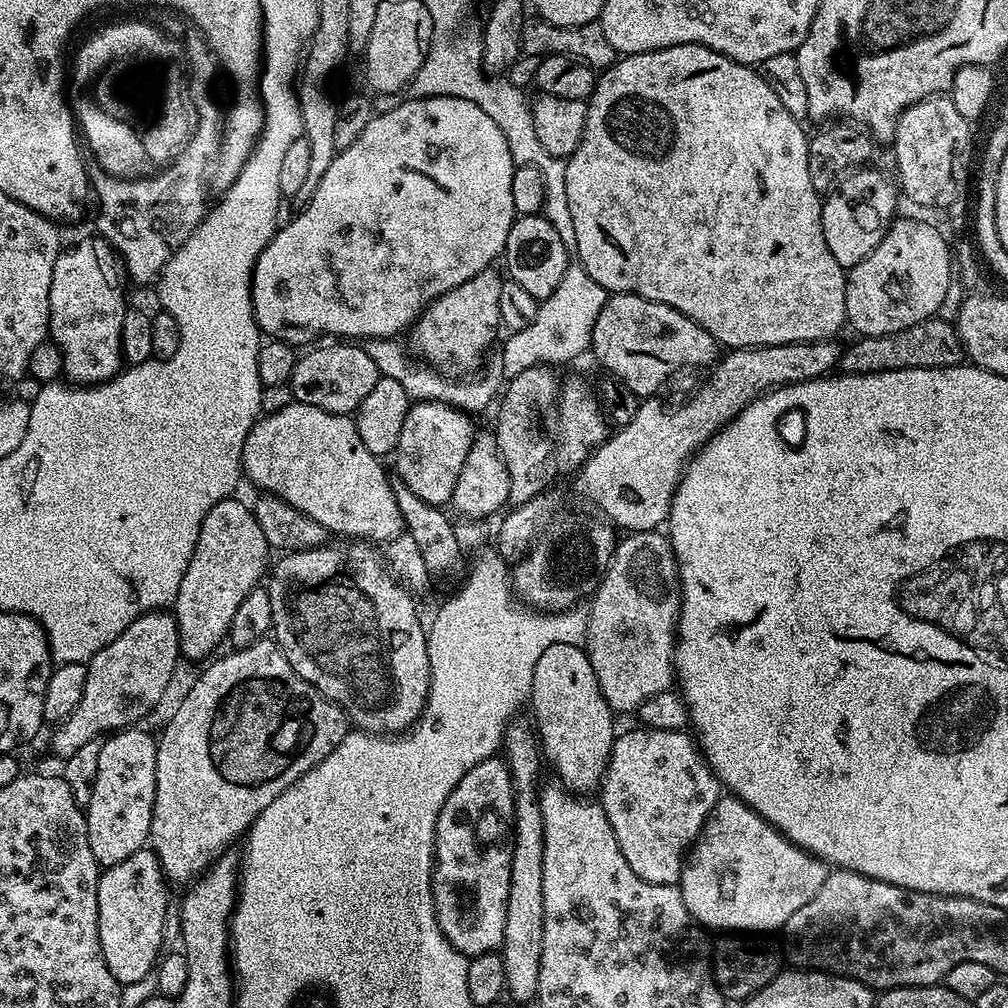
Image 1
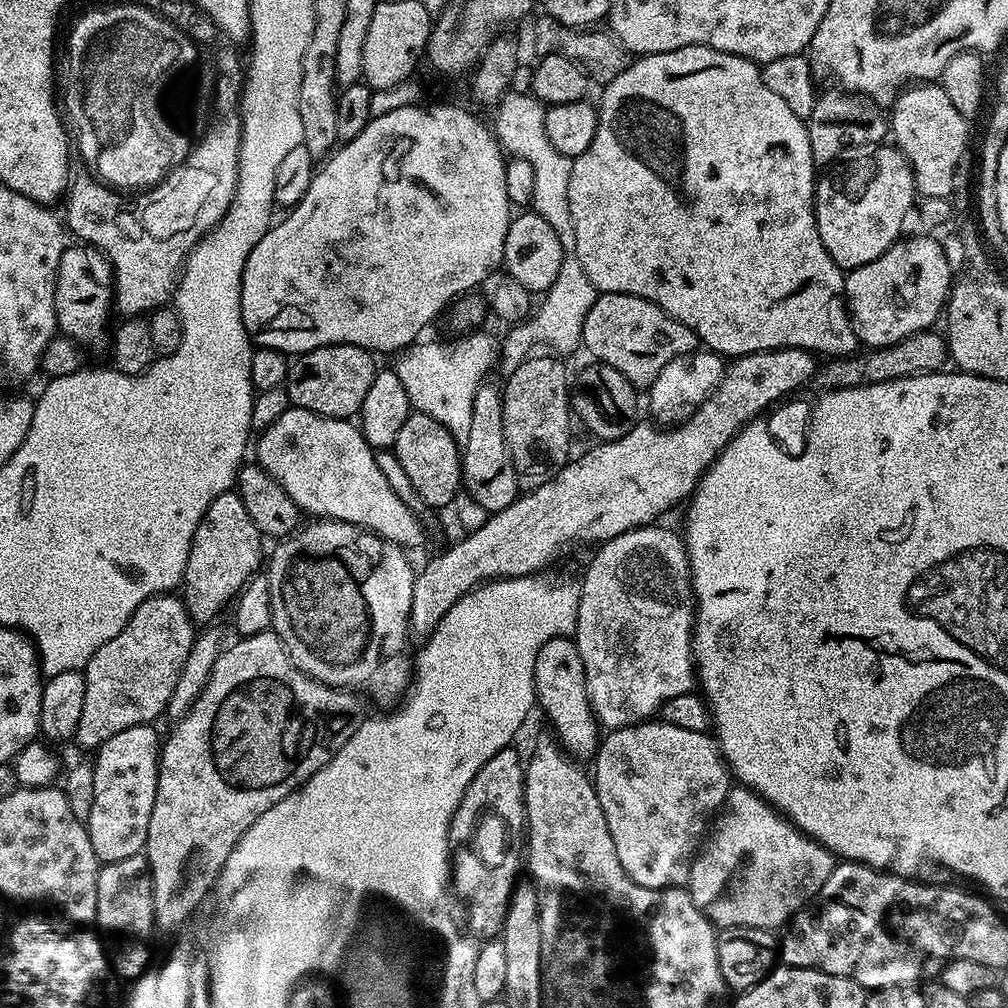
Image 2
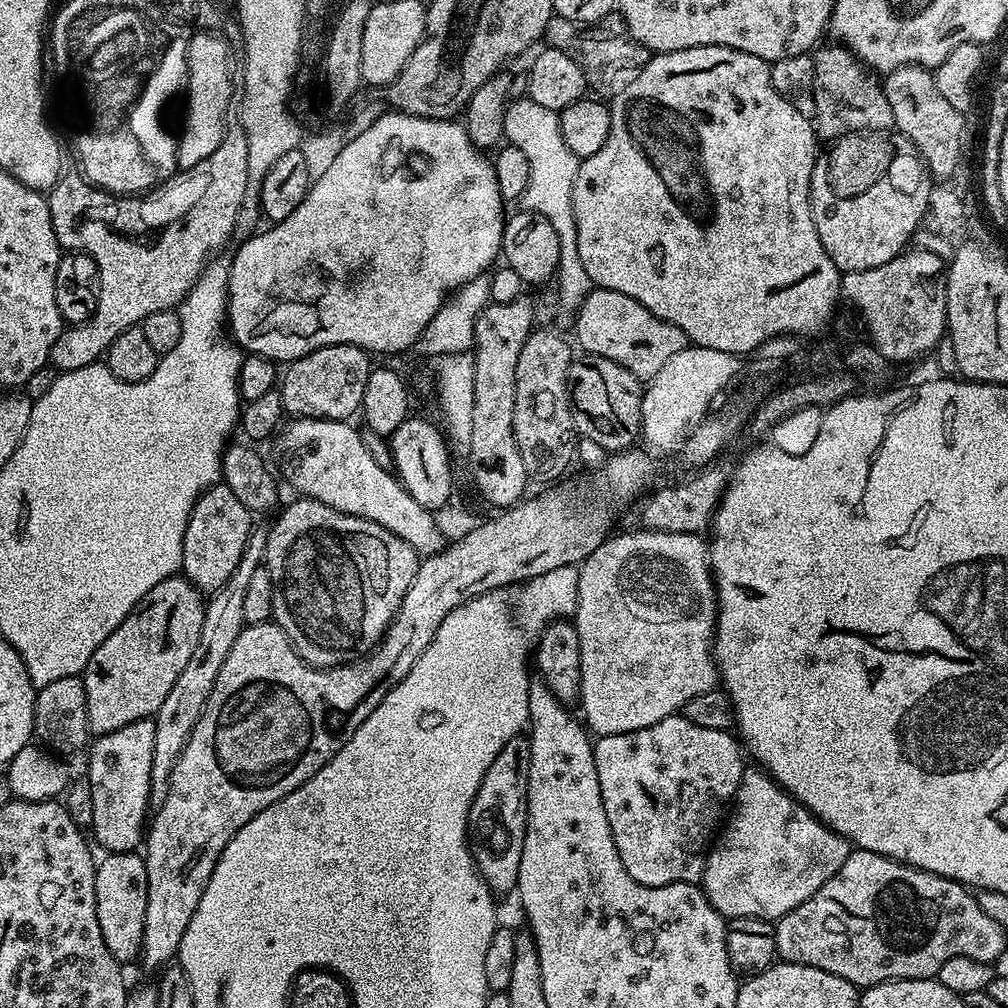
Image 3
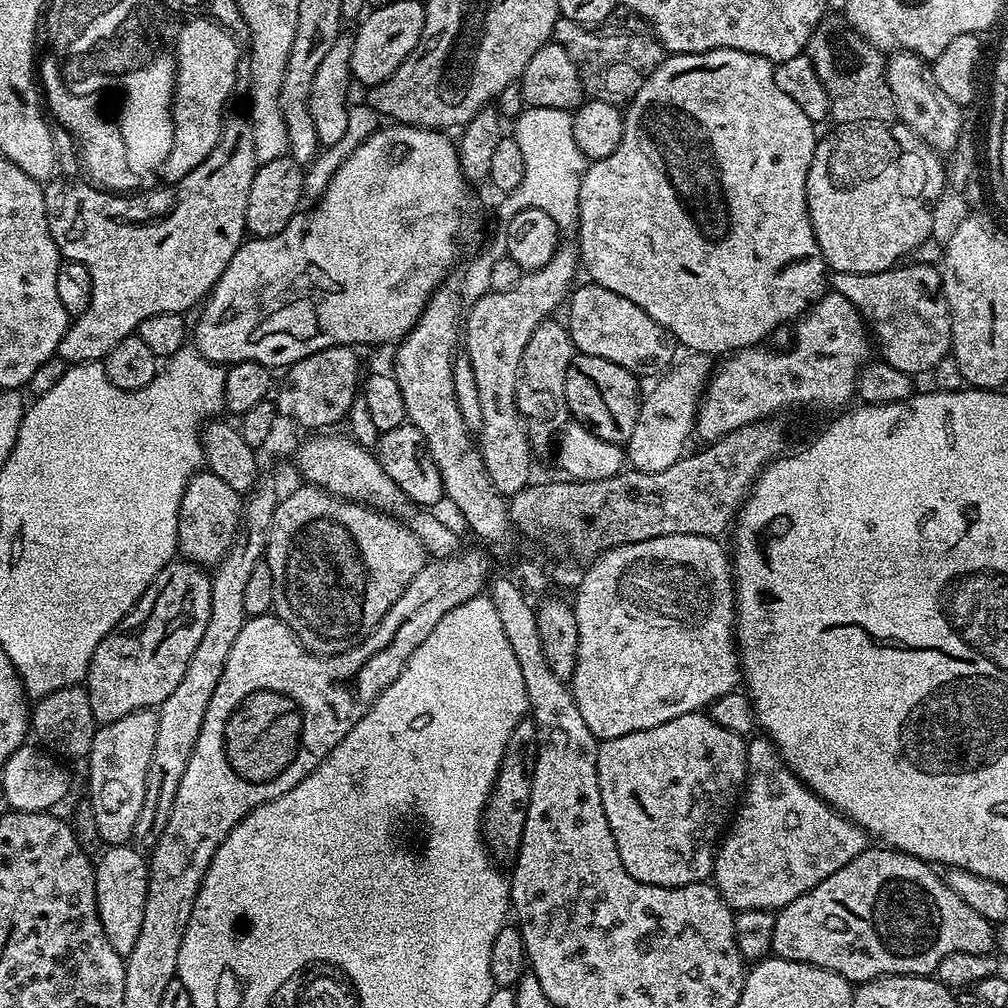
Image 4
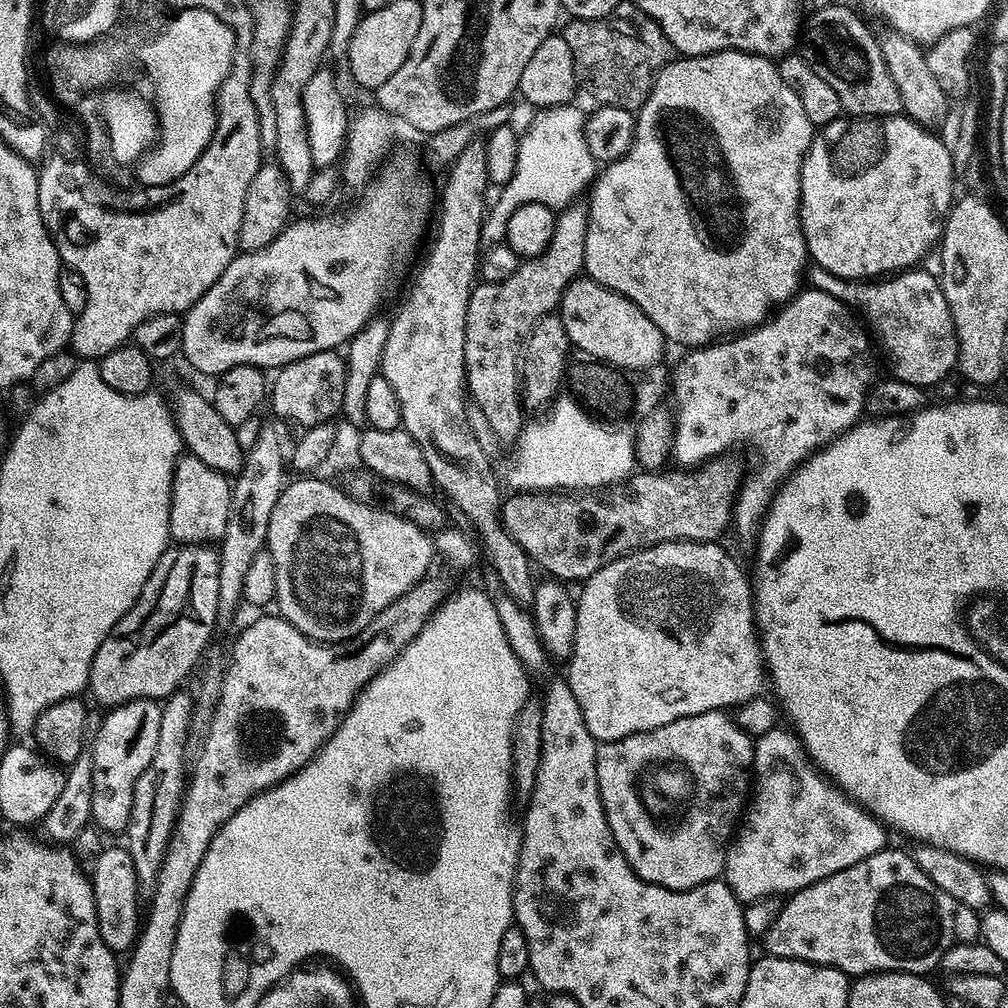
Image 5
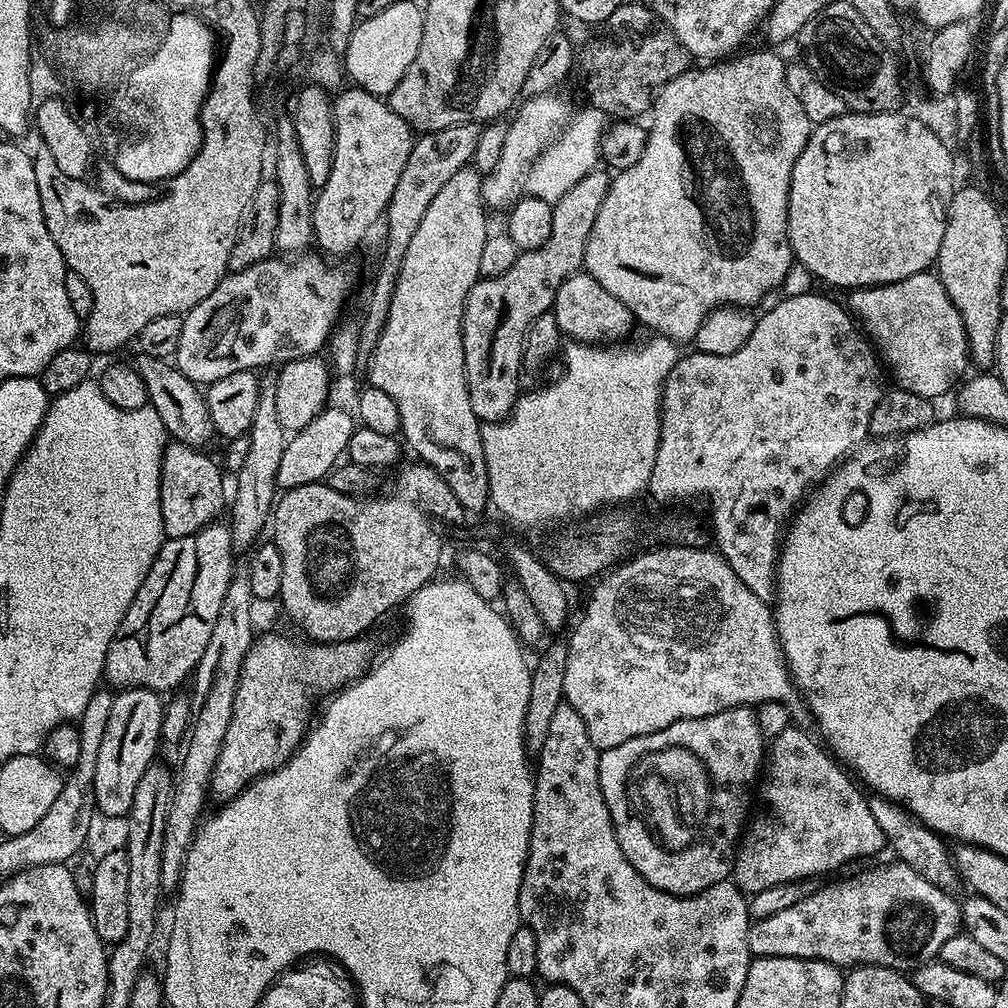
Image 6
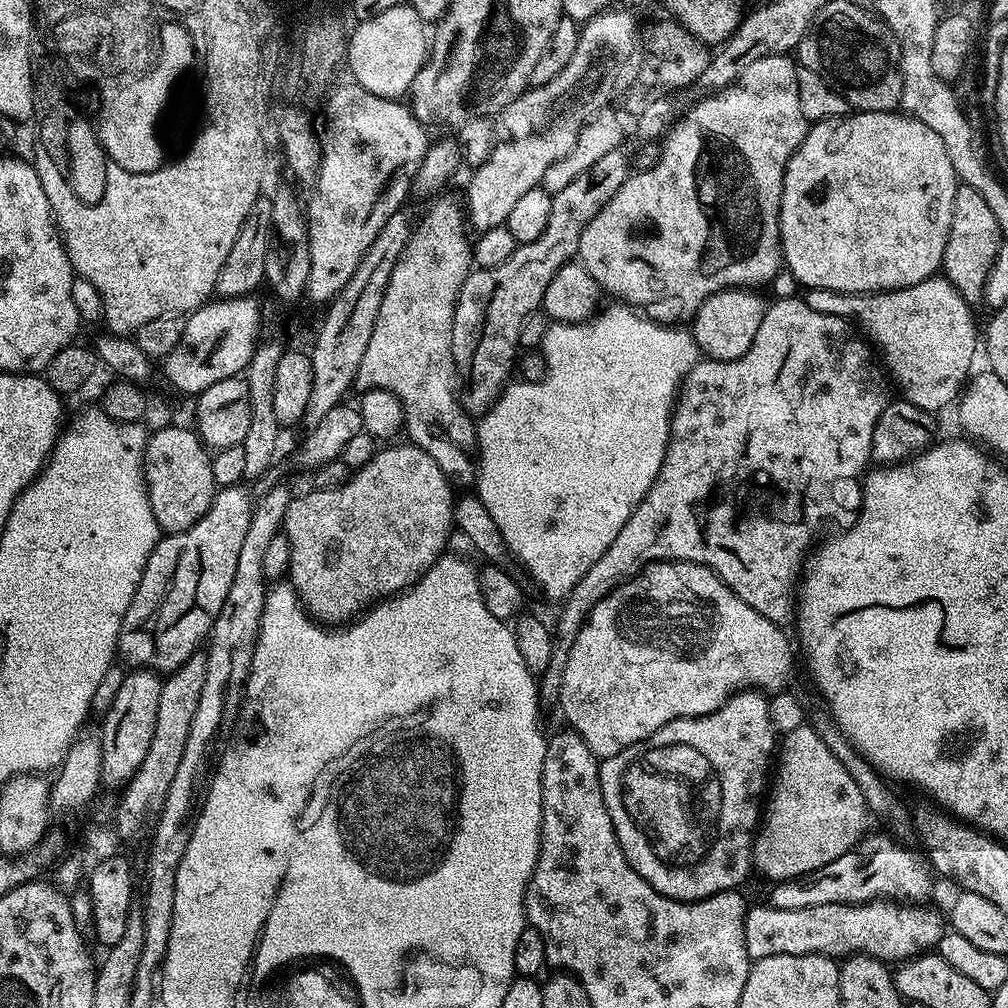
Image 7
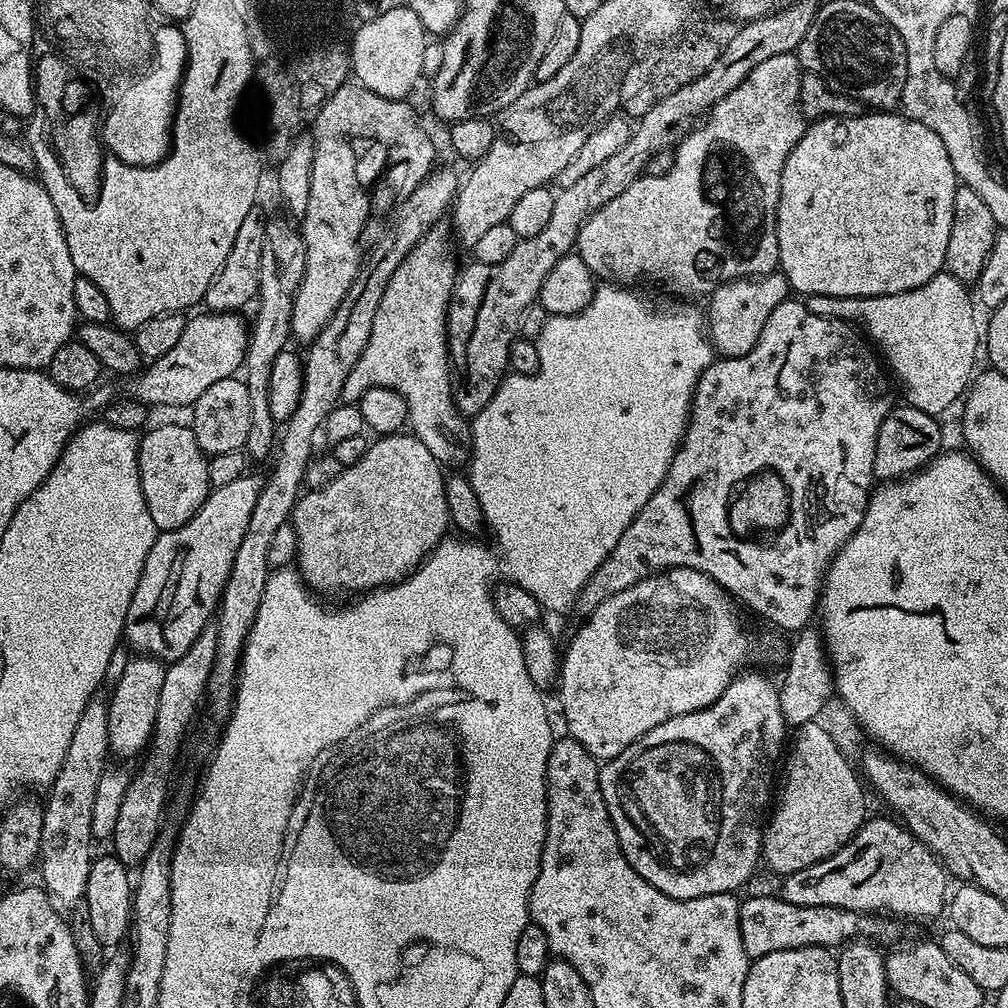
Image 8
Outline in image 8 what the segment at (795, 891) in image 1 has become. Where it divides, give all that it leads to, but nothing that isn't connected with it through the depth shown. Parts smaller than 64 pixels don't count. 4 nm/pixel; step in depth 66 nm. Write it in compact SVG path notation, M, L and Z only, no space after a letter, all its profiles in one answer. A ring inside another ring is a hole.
M813 720L799 725L795 732L782 764L784 785L779 785L774 807L762 828L763 863L781 877L830 858L852 841L866 819L864 788L852 769L853 761L842 756Z

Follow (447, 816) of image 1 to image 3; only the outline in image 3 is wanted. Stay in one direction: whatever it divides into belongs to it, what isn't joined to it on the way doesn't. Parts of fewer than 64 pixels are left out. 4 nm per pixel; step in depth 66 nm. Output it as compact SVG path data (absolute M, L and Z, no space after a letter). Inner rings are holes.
M521 734L510 738L506 746L490 762L490 770L486 770L486 778L482 778L482 786L472 799L468 815L468 846L472 850L472 860L476 864L480 876L487 882L493 893L511 893L516 887L518 878L518 862L522 862L522 842L524 831L528 825L528 783L530 782L530 746L527 735Z

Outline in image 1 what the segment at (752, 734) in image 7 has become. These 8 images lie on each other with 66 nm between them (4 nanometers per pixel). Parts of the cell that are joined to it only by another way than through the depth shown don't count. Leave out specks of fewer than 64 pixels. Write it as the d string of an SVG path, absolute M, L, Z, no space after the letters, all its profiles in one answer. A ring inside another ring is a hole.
M643 726L635 727L630 729L629 732L621 731L612 742L610 758L604 771L604 779L601 780L598 789L598 803L603 808L606 818L610 818L614 838L618 838L618 850L622 850L622 858L626 858L630 870L634 870L634 874L638 874L638 878L642 878L646 882L679 885L680 871L684 869L686 863L686 853L696 843L700 833L704 830L704 824L708 821L708 815L719 802L722 795L722 785L712 773L712 768L705 760L703 751L698 747L697 741L687 731L675 732L674 730L658 730L657 728L645 728Z

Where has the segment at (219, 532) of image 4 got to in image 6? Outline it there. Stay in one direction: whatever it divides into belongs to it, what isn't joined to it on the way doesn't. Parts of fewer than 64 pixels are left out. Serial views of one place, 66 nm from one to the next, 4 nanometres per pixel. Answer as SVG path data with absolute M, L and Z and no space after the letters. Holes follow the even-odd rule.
M168 442L164 445L164 457L160 467L160 509L165 537L194 534L207 524L213 523L223 508L225 511L225 473L221 465L216 465L206 453L207 451L192 448L189 444Z

